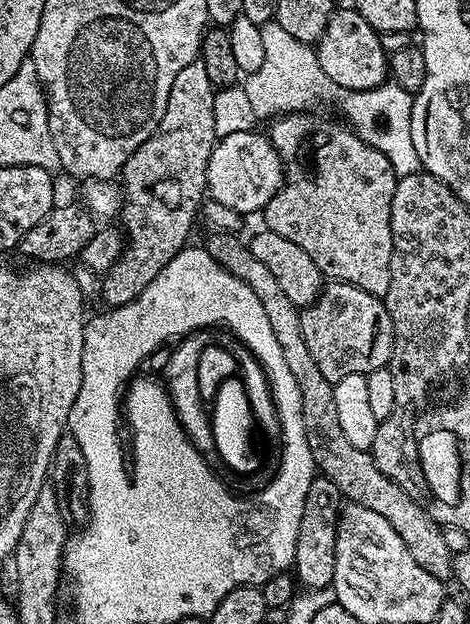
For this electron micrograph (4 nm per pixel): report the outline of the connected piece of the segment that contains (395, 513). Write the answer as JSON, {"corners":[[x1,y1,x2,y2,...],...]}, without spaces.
{"corners":[[221,229,215,230,213,233,215,235,210,240,205,240,206,252,224,269,228,269,233,275,240,277,240,281,244,281,244,285,248,285,248,289,252,289,252,293,256,293,256,298,260,300,260,306,264,308,268,322,272,325,272,334,276,336,276,341,284,352,284,361,292,372,292,377,296,377,296,386,300,389,300,401,304,401,304,433,308,437,308,449,312,449,315,468,325,478,330,479,332,485,336,485,336,489,340,489,343,500,356,505,364,505,364,509,372,509,372,513,380,513,380,517,384,517,384,521,388,521,388,525,392,525,392,529,396,529,396,533,400,533,400,541,404,541,404,545,408,545,408,553,412,553,412,557,415,559,416,565,420,565,420,569,428,569,428,573,432,573,432,577,437,579,449,580,454,574,454,555,444,542,442,524,436,522,415,499,408,497,408,493,404,493,404,489,400,489,400,485,396,485,396,481,389,479,374,464,374,456,370,451,356,449,356,445,351,445,348,437,344,437,344,432,340,430,340,420,336,417,334,384,328,381,328,377,324,377,324,373,320,373,316,361,312,361,312,352,308,350,308,345,304,341,302,312,299,307,292,305,292,301,288,301,288,297,280,290,276,277,272,277,270,270,261,261,256,261,256,257,252,257,249,246,243,240,241,243,237,234,227,233]]}

